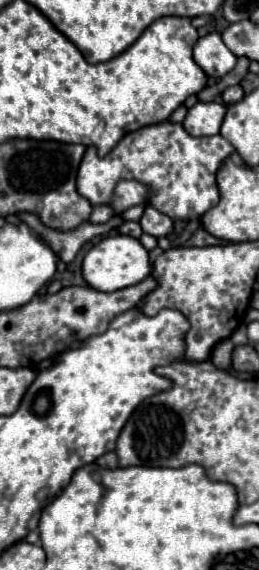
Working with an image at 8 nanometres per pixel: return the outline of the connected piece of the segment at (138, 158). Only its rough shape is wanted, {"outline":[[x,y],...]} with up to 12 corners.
{"outline":[[161,122],[99,158],[89,146],[77,192],[111,204],[121,180],[151,188],[169,218],[219,202],[215,172],[233,152]]}

